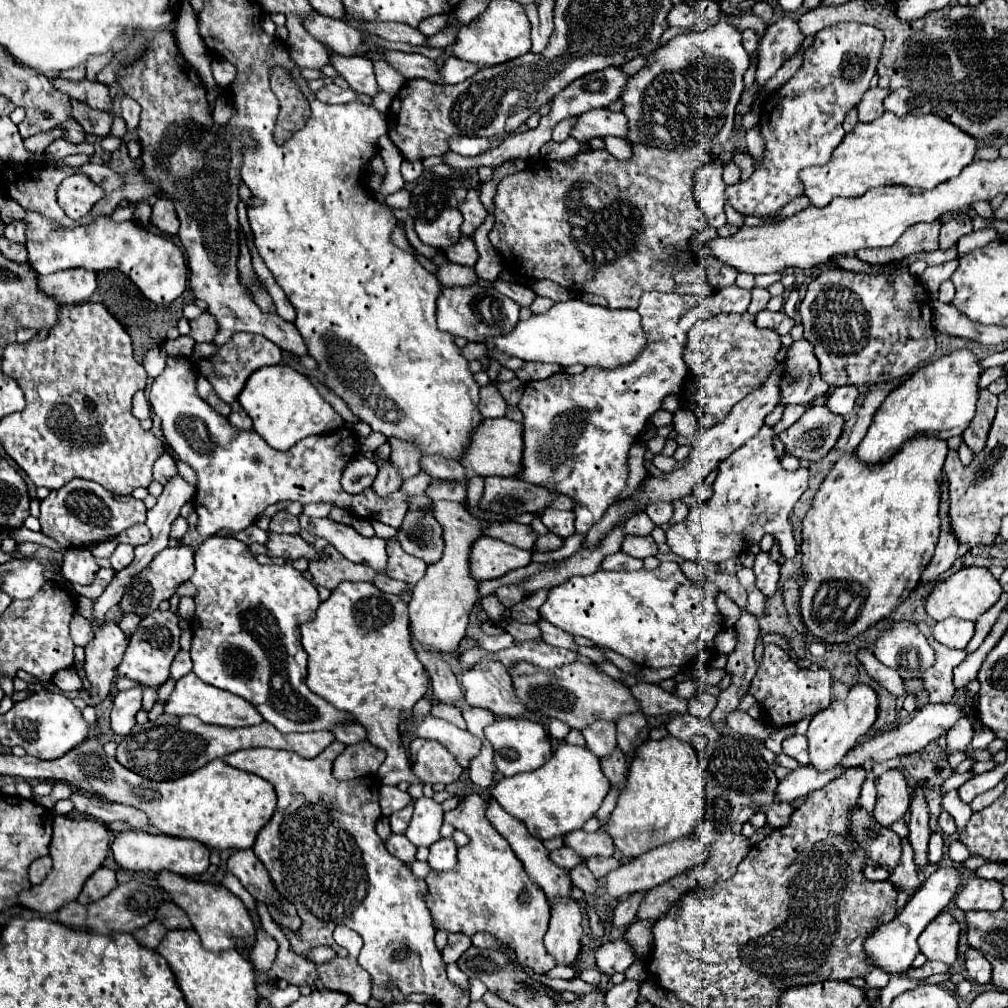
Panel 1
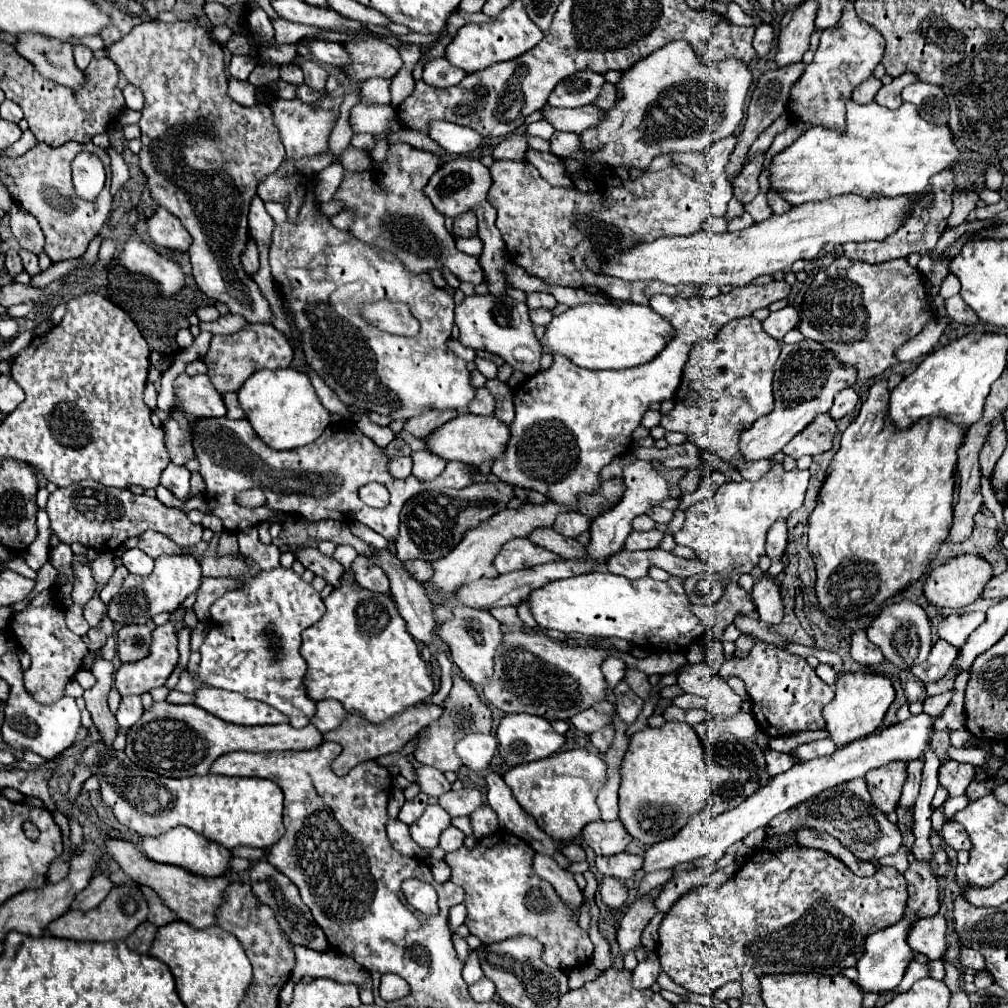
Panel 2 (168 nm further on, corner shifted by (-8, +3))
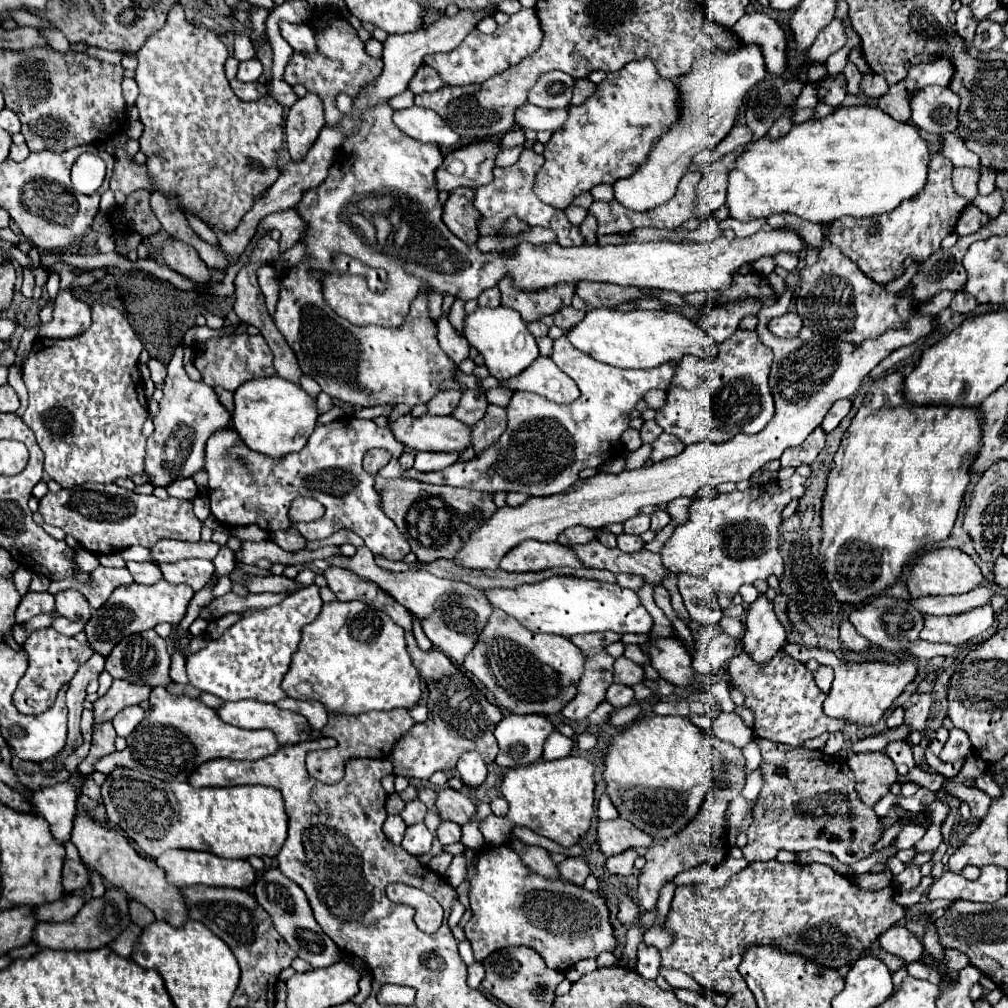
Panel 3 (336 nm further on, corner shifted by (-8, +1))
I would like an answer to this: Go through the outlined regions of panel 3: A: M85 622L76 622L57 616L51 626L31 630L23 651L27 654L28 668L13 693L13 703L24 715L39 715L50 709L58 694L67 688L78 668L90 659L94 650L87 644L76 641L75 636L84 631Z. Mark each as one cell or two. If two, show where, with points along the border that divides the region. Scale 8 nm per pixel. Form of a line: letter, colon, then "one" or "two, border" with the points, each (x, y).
A: two, border (50, 626), (63, 634), (74, 637)

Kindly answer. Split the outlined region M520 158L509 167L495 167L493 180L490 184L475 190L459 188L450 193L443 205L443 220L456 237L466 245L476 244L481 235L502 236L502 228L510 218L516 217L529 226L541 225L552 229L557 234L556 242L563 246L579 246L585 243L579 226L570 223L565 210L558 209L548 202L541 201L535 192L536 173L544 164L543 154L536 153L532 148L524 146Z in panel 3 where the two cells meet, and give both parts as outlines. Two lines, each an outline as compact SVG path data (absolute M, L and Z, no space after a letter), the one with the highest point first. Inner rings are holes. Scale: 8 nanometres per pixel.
M524 146L520 158L509 167L495 167L493 180L490 184L475 189L473 205L482 214L478 222L478 232L485 236L502 236L502 228L510 218L516 217L529 226L541 225L552 229L557 234L556 242L563 246L579 246L585 243L579 226L570 223L565 210L558 209L548 202L541 201L535 192L536 173L544 164L543 154L536 153L532 148Z
M459 188L453 190L449 196L443 205L443 220L446 227L466 245L476 244L476 240L480 238L478 222L482 214L473 205L475 190Z

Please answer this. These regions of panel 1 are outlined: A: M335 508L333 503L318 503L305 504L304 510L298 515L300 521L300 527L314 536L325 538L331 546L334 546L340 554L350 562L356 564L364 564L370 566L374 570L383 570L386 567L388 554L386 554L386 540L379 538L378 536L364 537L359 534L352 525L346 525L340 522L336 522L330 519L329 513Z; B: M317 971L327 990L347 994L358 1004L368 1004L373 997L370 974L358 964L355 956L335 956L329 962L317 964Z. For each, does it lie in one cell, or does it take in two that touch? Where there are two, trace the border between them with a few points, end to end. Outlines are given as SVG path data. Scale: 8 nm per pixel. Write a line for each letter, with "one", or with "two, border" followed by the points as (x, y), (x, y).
A: two, border (302, 513), (311, 517), (328, 517)
B: one

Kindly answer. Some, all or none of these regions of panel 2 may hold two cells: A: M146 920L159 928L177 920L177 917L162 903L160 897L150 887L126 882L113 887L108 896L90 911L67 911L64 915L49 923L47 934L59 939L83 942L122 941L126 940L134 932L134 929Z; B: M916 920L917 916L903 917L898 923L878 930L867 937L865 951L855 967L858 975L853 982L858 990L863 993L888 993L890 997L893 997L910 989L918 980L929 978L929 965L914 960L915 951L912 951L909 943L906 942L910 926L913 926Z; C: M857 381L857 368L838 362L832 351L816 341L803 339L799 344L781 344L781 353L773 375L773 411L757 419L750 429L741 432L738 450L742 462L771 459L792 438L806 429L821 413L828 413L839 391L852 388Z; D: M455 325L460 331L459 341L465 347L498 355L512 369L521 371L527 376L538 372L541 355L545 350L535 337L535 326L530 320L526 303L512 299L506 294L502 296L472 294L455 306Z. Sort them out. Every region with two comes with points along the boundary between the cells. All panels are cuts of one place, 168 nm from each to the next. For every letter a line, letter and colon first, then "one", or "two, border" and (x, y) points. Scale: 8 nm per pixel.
A: two, border (141, 886), (140, 891), (148, 904), (147, 919)
B: two, border (913, 960), (905, 967), (901, 985), (887, 992)
C: one
D: one

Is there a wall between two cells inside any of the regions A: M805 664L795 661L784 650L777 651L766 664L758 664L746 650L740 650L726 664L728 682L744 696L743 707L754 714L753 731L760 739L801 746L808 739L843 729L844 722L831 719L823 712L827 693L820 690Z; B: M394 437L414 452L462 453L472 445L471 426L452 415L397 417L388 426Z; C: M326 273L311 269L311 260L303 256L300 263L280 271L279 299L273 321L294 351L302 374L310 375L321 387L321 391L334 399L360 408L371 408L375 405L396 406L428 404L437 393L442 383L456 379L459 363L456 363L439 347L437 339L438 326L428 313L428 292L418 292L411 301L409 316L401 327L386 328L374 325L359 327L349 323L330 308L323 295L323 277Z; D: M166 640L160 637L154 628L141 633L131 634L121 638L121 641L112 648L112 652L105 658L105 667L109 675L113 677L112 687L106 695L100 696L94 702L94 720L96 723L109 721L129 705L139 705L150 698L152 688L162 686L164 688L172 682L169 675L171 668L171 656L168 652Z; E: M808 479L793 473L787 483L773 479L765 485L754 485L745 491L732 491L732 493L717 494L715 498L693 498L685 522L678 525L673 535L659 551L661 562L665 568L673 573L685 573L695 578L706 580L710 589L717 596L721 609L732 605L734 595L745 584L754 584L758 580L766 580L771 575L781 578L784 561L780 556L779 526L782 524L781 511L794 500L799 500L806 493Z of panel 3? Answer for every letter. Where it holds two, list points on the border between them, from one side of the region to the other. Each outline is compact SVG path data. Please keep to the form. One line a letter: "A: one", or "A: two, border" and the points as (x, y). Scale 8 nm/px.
A: one
B: one
C: one
D: two, border (113, 679), (122, 678), (128, 681), (143, 683), (151, 688)
E: one

